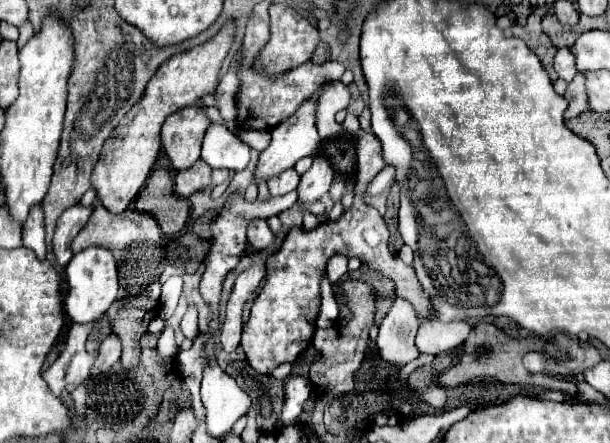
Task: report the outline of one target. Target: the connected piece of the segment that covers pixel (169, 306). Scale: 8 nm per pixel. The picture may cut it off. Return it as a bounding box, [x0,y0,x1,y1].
[159,276,183,320]

